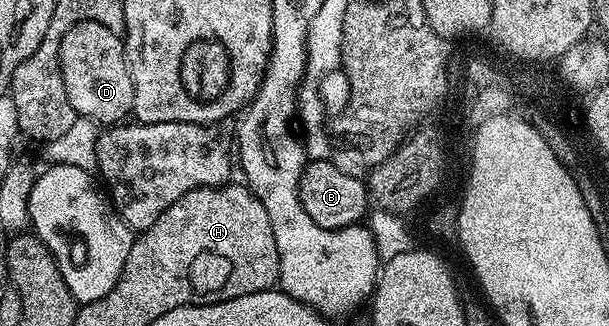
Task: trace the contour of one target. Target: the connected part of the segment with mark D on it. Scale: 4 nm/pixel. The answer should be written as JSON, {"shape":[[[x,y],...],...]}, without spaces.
{"shape":[[[77,22],[60,44],[60,72],[64,76],[64,92],[80,118],[89,118],[95,124],[118,124],[125,114],[129,115],[134,108],[134,76],[131,63],[126,63],[126,46],[121,42],[119,31],[105,26],[103,22]]]}

